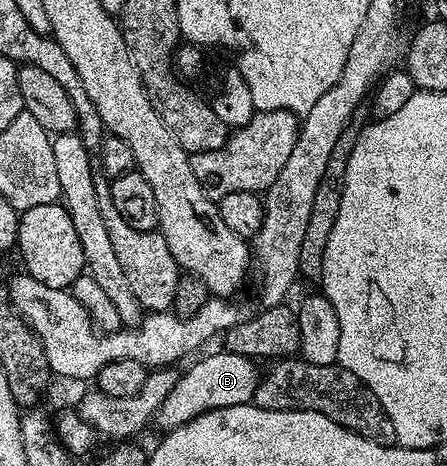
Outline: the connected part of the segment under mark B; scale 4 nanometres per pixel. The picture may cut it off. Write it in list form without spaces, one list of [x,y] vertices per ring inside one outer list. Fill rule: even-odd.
[[[221,353],[210,354],[207,358],[192,363],[186,371],[184,369],[181,371],[176,388],[172,388],[168,400],[160,404],[156,415],[157,425],[162,425],[163,431],[169,432],[180,424],[188,424],[188,420],[200,416],[206,410],[253,403],[260,377],[259,363],[253,358],[245,358],[239,354]]]

